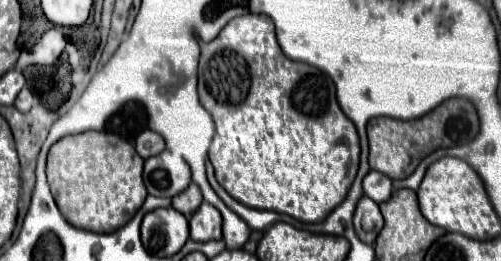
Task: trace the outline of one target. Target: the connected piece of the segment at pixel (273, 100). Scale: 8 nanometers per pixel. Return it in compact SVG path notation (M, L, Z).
M269 16L233 18L213 42L201 44L199 100L217 128L209 148L215 178L235 200L251 208L289 214L299 222L323 222L345 200L359 168L355 124L341 112L333 80L325 72L293 62L281 52Z

